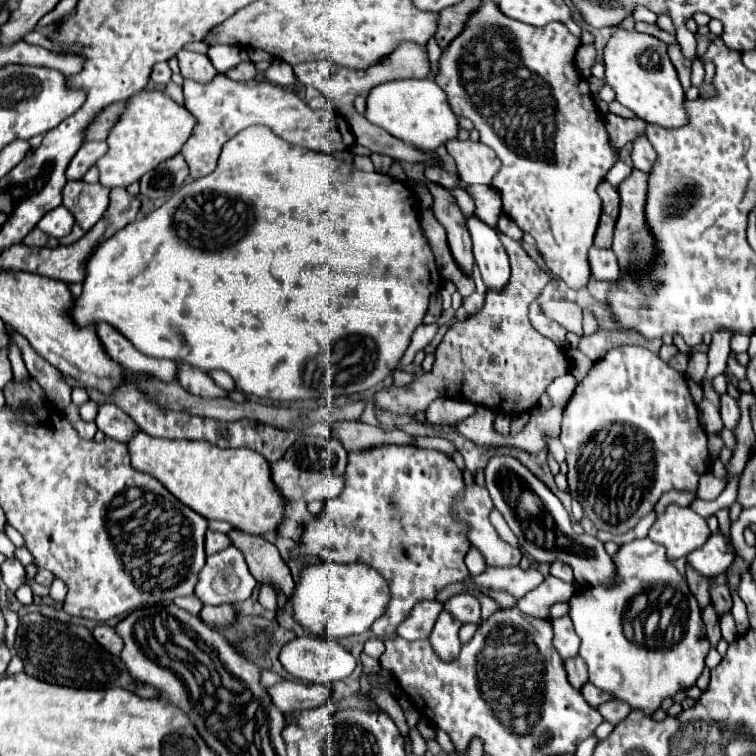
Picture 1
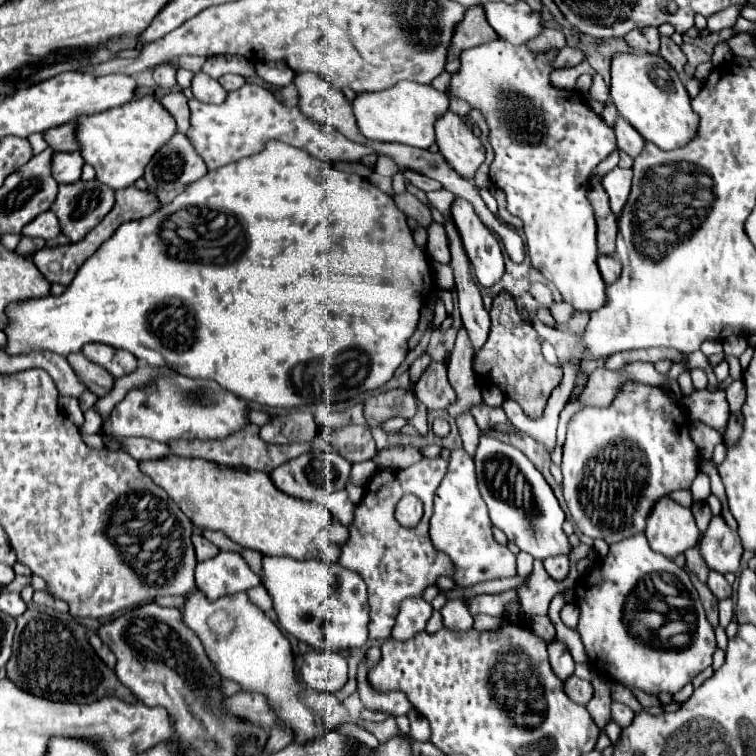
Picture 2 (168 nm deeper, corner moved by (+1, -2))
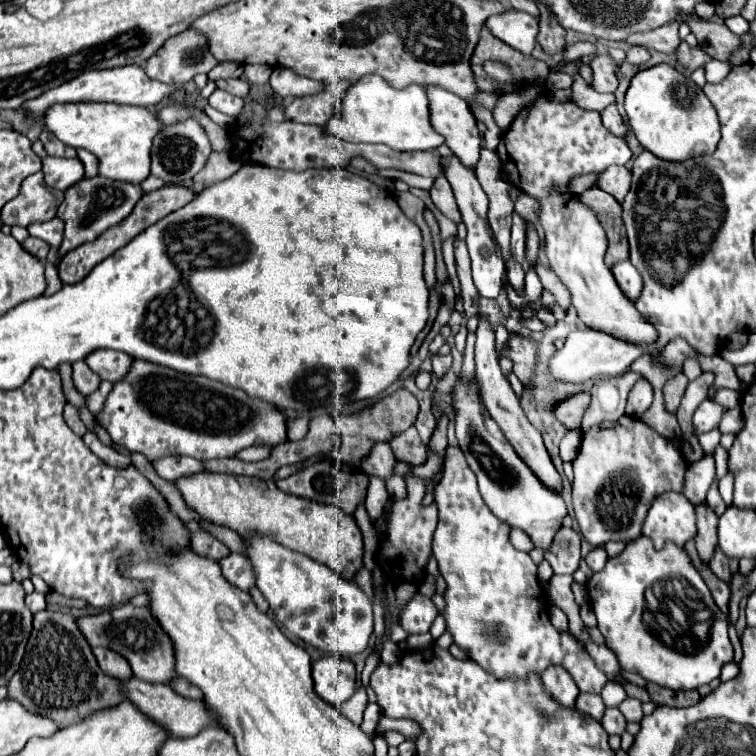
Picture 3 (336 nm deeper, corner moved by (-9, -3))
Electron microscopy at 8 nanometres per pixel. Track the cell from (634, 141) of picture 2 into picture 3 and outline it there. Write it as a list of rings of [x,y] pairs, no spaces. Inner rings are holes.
[[[614,104],[608,106],[608,108],[602,112],[602,122],[604,122],[604,126],[606,126],[614,136],[618,136],[618,138],[626,138],[628,132],[630,132],[630,128],[624,124],[624,120],[622,120],[622,116],[620,116],[620,112],[618,112],[618,108],[616,108]]]

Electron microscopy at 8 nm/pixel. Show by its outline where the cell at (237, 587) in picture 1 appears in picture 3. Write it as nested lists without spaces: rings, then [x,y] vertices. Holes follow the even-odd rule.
[[[230,554],[224,560],[218,562],[222,568],[224,578],[238,586],[240,590],[250,590],[252,586],[256,586],[256,574],[254,574],[254,566],[252,562],[244,556],[244,554]]]

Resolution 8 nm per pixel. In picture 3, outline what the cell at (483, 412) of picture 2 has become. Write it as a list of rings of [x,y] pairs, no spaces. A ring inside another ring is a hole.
[[[478,314],[478,320],[480,322],[478,322],[478,330],[476,330],[476,380],[478,380],[478,386],[480,386],[480,400],[488,408],[488,414],[500,426],[504,438],[512,444],[516,454],[536,472],[536,476],[540,476],[540,480],[550,484],[550,488],[552,486],[558,488],[558,492],[560,492],[562,480],[560,480],[560,474],[556,472],[556,468],[554,468],[554,464],[552,464],[552,460],[550,460],[550,456],[546,452],[546,446],[542,442],[542,434],[524,416],[514,390],[510,388],[508,380],[504,378],[504,374],[500,370],[498,356],[496,356],[496,334],[494,334],[494,328],[492,328],[492,324],[490,324],[486,314]]]

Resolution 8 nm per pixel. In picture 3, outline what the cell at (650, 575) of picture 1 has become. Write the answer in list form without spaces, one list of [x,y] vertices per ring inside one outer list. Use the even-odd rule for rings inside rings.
[[[640,536],[628,542],[618,556],[608,558],[604,570],[596,572],[586,588],[590,606],[598,618],[598,630],[606,646],[616,654],[620,668],[626,672],[640,674],[648,682],[670,690],[694,690],[718,678],[722,664],[730,662],[734,656],[728,638],[728,616],[714,604],[708,586],[692,566],[688,554],[674,544],[656,550],[652,540]],[[668,576],[670,590],[684,590],[684,598],[678,602],[666,598],[666,612],[662,614],[662,600],[658,600],[658,608],[650,608],[646,592],[658,588]]]

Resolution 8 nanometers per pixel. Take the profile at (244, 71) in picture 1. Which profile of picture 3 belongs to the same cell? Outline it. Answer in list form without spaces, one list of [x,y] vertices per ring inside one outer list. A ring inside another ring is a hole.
[[[240,78],[216,80],[216,86],[222,88],[222,90],[226,90],[226,92],[230,92],[230,94],[234,94],[234,96],[242,96],[242,98],[246,98],[248,92],[250,92],[250,84],[244,82],[244,80],[240,80]]]

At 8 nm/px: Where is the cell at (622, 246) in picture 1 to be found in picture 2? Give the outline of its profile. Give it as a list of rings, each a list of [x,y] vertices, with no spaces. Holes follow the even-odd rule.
[[[614,167],[602,177],[602,187],[610,197],[610,209],[614,215],[620,215],[628,195],[630,195],[630,185],[632,185],[632,169],[620,169]]]

